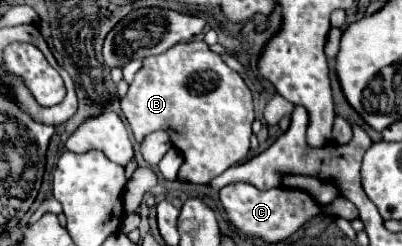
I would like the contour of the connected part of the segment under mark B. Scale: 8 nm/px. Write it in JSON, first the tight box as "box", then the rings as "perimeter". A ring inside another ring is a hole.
{"box":[121,40,255,184],"perimeter":[[[201,40],[181,42],[159,56],[147,56],[143,60],[143,68],[135,74],[127,96],[121,98],[121,110],[137,142],[155,130],[173,130],[173,146],[181,150],[183,156],[179,178],[185,178],[193,184],[209,184],[229,166],[243,160],[249,152],[249,140],[253,134],[251,124],[255,120],[251,90],[241,74],[231,70],[223,58]]]}

